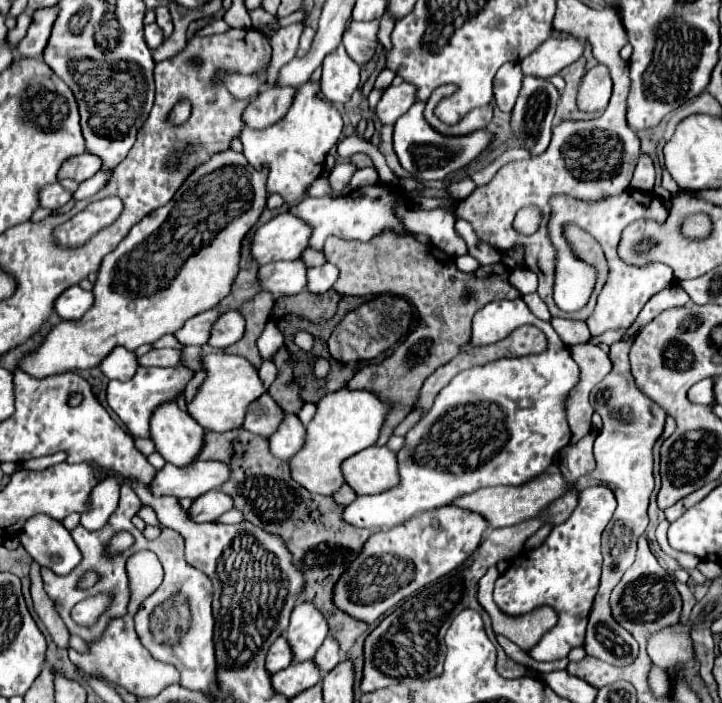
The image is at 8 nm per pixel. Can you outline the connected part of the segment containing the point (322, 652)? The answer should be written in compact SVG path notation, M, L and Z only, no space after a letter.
M328 636L324 644L318 648L314 662L320 666L322 672L330 672L340 662L340 644L336 644L334 636Z

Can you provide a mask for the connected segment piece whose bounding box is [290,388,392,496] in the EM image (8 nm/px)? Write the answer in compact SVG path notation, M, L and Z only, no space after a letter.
M342 388L338 392L326 394L316 406L318 406L316 416L306 426L308 432L306 444L290 460L290 468L292 468L292 478L312 494L332 496L346 482L344 474L340 474L340 464L348 456L354 456L356 452L376 444L382 424L386 422L388 412L392 410L392 404L380 400L380 396L368 390Z

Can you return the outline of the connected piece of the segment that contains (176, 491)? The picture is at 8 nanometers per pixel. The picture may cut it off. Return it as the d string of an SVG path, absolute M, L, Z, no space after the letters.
M198 460L186 468L166 464L162 470L158 470L152 482L152 492L168 494L174 498L198 498L204 492L220 488L230 474L230 464L220 460Z

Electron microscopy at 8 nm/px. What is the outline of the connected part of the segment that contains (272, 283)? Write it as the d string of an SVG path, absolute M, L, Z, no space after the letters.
M302 260L276 262L260 266L260 280L266 292L272 292L276 298L282 294L298 294L306 290L308 284L308 264Z

